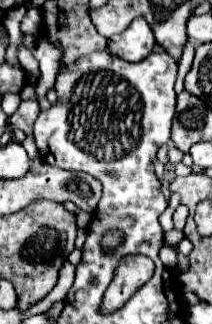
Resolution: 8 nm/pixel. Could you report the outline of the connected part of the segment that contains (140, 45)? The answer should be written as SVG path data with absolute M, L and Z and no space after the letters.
M135 18L127 30L115 34L109 40L109 50L127 62L139 62L151 54L155 46L153 30L147 26L145 18Z

